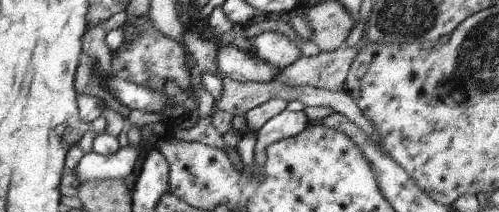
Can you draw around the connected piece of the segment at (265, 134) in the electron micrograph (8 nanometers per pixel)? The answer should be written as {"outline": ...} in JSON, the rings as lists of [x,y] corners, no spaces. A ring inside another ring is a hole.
{"outline":[[[285,109],[267,121],[263,127],[260,127],[256,133],[254,148],[254,171],[256,175],[263,175],[263,168],[267,159],[266,149],[271,144],[301,133],[308,124],[309,119],[303,110],[290,112]]]}

